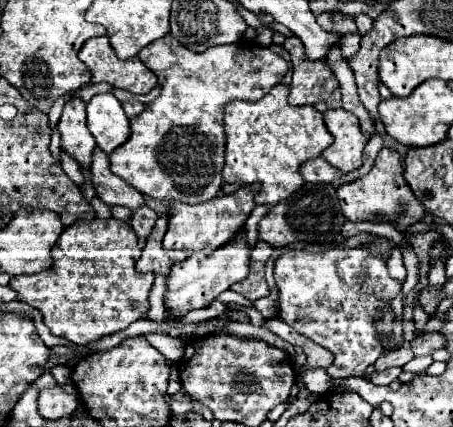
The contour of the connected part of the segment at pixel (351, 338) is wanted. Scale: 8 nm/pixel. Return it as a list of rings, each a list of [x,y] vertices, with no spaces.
[[[367,246],[355,248],[329,248],[323,254],[307,254],[301,248],[291,248],[283,256],[275,260],[275,282],[279,288],[279,312],[277,316],[289,324],[295,332],[311,338],[323,348],[335,354],[335,362],[331,366],[331,378],[349,378],[349,376],[365,376],[365,368],[375,364],[379,354],[383,352],[381,342],[377,340],[377,332],[373,328],[381,308],[389,304],[393,298],[401,294],[403,282],[389,276],[389,258],[381,254],[373,254]]]

